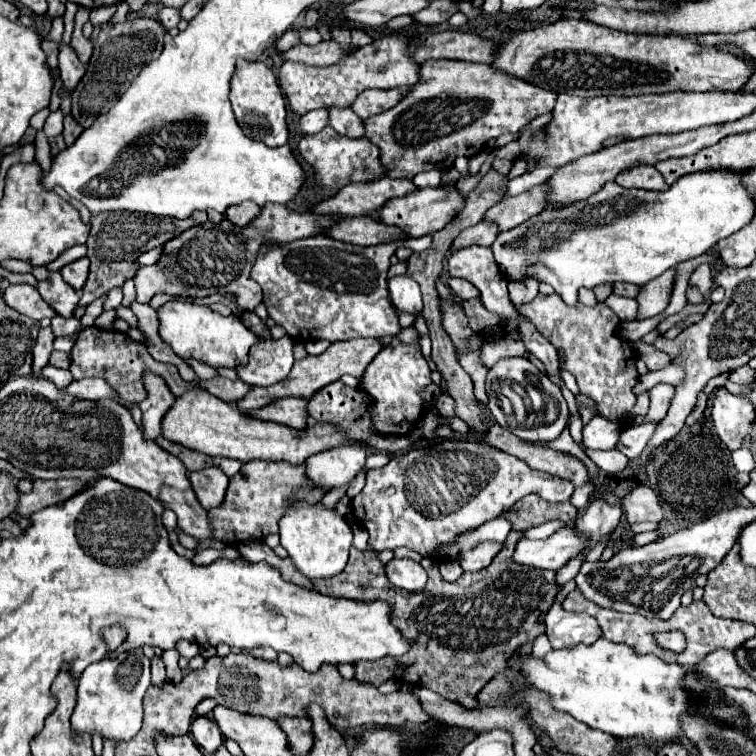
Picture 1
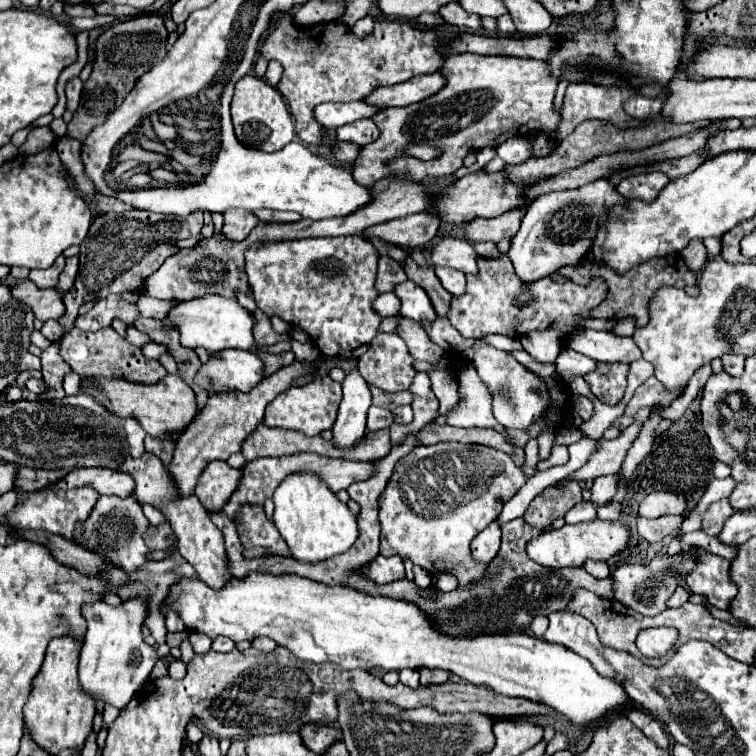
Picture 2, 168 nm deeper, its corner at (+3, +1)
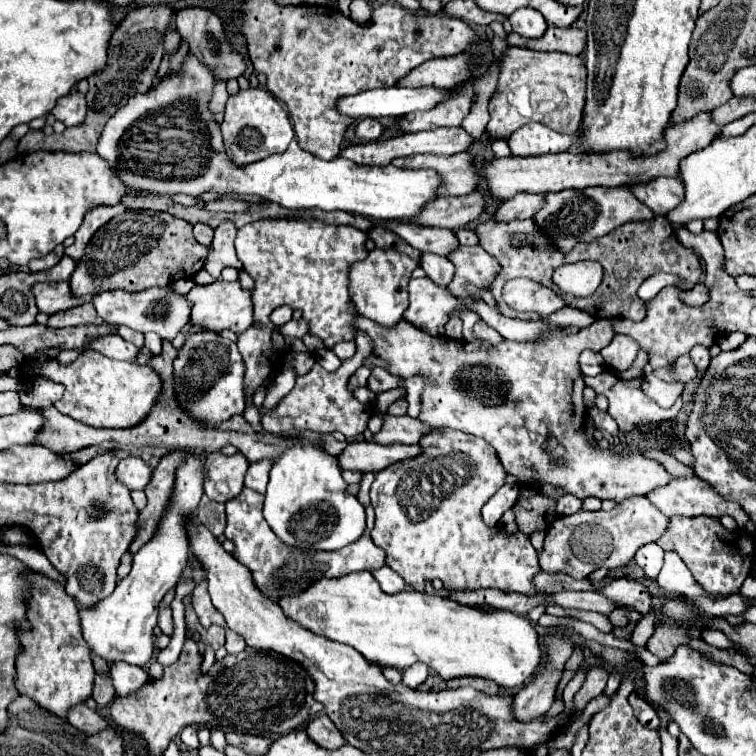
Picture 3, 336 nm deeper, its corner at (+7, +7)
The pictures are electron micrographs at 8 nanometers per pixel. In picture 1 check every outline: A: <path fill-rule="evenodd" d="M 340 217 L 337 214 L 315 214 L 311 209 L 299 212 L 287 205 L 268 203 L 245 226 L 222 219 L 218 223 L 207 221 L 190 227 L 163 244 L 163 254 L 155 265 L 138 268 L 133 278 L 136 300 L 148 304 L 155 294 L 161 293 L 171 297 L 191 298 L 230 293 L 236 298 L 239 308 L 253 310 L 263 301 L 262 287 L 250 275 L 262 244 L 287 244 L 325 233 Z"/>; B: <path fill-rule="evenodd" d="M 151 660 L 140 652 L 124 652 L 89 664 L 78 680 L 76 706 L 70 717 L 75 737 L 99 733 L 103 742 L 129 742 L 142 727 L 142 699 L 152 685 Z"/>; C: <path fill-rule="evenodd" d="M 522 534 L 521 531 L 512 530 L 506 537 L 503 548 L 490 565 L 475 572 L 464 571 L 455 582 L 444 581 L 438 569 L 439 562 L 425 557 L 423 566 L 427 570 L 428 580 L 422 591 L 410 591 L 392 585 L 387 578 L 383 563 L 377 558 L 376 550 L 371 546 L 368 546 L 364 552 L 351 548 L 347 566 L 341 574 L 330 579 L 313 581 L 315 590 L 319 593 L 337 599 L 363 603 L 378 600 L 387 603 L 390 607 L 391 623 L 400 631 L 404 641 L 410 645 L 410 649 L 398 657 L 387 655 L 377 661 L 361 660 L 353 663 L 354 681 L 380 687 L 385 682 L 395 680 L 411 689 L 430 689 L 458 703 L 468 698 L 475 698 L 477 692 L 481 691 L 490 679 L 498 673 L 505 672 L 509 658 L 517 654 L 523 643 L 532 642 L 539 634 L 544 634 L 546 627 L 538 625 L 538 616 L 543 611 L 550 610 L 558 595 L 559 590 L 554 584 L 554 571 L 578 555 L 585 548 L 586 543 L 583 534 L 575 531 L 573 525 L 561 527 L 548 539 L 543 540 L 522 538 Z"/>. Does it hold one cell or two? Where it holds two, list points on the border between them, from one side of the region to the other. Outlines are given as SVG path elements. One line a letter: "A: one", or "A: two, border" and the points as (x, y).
A: one
B: one
C: two, border (522, 538), (513, 547), (512, 559), (520, 564), (553, 571)

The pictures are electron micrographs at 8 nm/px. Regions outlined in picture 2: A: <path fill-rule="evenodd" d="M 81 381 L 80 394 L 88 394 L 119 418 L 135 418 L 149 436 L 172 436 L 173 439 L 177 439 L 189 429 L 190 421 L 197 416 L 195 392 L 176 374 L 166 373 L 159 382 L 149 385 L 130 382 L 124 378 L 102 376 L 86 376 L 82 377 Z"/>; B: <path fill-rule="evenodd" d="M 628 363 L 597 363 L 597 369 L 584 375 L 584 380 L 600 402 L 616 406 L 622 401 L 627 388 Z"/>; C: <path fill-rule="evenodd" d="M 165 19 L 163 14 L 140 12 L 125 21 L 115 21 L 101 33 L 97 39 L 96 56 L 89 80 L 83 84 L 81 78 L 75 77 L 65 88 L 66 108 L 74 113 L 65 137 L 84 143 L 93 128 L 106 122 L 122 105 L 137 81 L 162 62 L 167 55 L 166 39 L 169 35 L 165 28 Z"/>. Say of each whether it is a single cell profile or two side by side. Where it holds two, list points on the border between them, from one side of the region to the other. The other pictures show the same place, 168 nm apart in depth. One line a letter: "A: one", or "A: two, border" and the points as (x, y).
A: one
B: one
C: two, border (83, 84), (80, 100), (74, 113)

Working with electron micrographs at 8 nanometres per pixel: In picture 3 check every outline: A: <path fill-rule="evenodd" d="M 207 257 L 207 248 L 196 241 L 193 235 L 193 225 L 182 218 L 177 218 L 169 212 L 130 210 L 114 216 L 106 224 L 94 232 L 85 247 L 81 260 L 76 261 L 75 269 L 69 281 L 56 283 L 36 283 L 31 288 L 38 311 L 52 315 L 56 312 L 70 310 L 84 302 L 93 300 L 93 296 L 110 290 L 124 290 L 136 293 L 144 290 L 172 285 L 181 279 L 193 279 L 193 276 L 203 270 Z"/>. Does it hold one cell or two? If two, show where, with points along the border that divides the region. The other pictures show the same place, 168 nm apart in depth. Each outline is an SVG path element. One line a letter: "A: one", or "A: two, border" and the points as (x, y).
A: two, border (69, 281), (69, 289), (73, 295), (93, 295)

